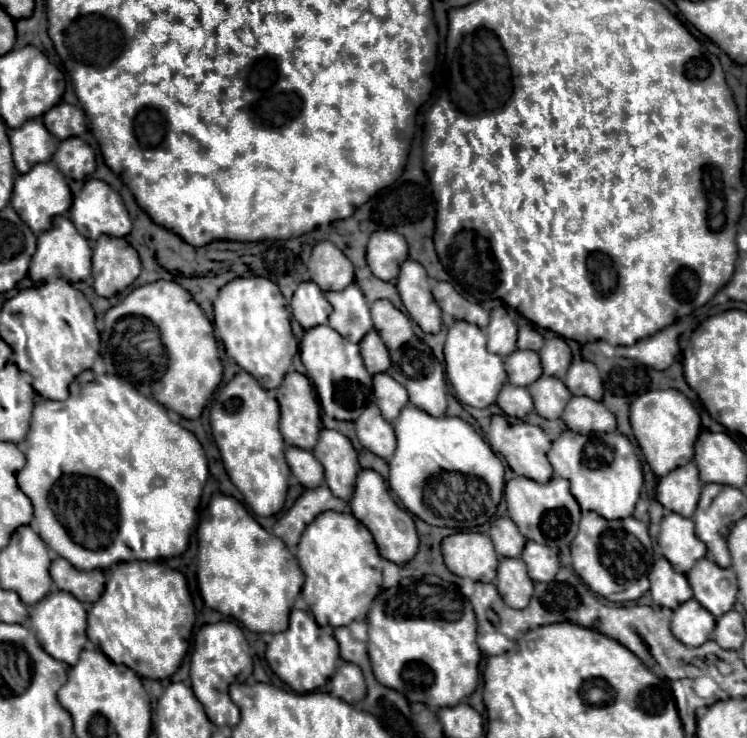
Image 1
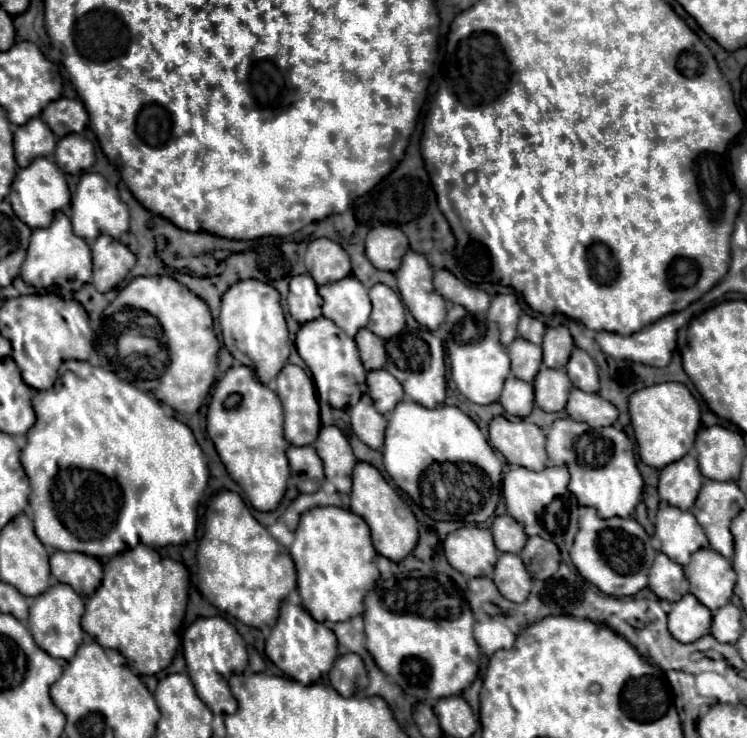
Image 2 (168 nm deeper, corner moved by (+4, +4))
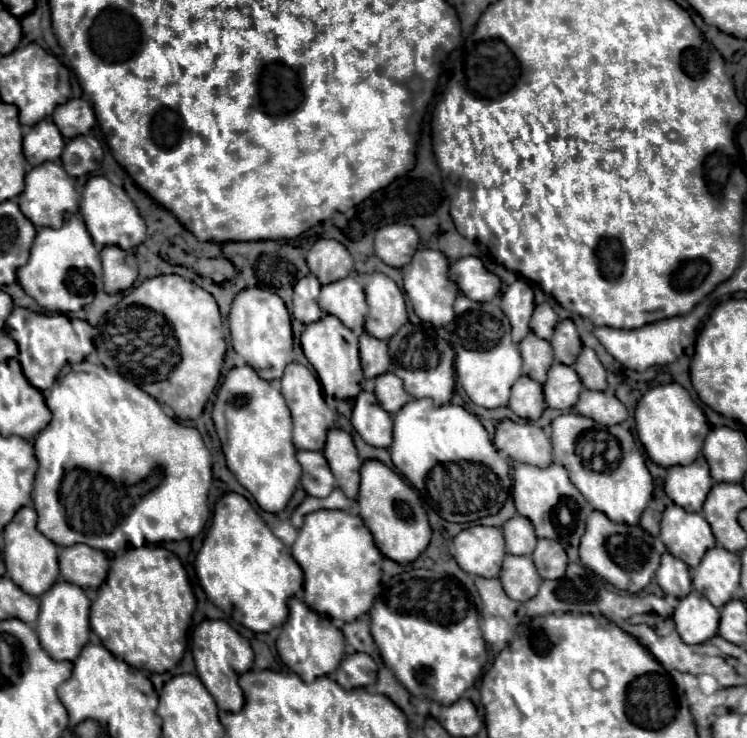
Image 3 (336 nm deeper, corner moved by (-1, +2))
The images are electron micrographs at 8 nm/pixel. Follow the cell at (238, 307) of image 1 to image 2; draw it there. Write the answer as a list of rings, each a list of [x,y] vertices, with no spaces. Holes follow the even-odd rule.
[[[254,278],[232,284],[222,296],[218,320],[222,328],[222,340],[228,352],[236,360],[240,360],[240,364],[254,370],[262,384],[274,380],[282,366],[288,362],[292,346],[278,290]]]

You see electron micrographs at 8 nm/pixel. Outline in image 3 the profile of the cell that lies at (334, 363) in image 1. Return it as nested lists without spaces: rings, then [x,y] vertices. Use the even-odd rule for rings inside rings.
[[[325,316],[313,324],[307,324],[301,334],[301,348],[315,368],[323,393],[341,400],[353,400],[363,390],[363,372],[359,364],[359,344],[353,330],[345,328],[337,316]]]

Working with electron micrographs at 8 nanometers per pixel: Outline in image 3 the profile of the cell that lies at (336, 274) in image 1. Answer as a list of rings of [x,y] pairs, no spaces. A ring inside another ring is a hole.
[[[317,240],[307,252],[309,270],[317,276],[321,284],[331,284],[343,280],[353,270],[353,258],[347,248],[337,240]]]

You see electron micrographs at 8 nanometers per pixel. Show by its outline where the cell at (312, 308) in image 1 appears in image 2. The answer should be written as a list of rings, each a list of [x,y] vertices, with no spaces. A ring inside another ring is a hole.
[[[310,274],[302,276],[292,276],[290,278],[290,294],[288,294],[288,310],[290,316],[298,322],[310,322],[322,316],[322,298],[318,294],[316,282],[312,282]]]

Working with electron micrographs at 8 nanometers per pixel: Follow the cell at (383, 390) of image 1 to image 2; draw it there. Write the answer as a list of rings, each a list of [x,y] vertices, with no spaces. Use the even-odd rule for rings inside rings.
[[[372,370],[368,372],[368,396],[380,414],[388,414],[404,398],[404,390],[386,370]]]

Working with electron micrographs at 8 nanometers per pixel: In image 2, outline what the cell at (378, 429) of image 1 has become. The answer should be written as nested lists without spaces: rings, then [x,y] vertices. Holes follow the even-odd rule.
[[[364,394],[356,406],[348,410],[354,434],[370,448],[380,450],[384,446],[386,418],[372,406],[372,398]]]

